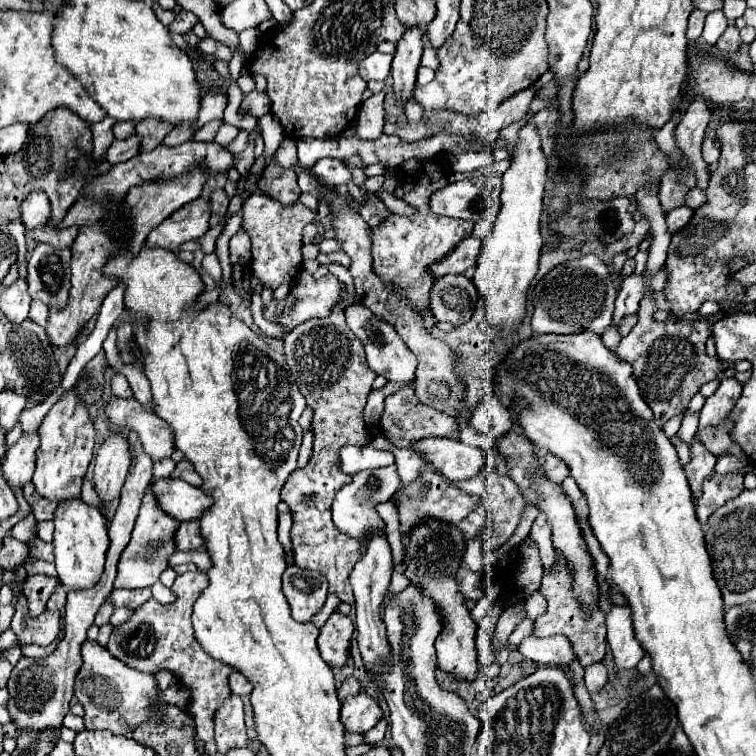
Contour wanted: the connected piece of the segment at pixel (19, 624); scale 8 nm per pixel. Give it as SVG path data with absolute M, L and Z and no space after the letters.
M10 581L10 589L16 593L16 613L12 619L12 629L18 635L20 643L38 643L50 645L60 633L60 613L46 610L40 617L30 617L26 609L26 597L22 595L22 581Z

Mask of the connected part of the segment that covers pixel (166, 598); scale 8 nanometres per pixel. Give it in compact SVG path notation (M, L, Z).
M160 581L156 582L151 587L152 597L163 605L173 603L176 596L172 593L170 588L164 586Z

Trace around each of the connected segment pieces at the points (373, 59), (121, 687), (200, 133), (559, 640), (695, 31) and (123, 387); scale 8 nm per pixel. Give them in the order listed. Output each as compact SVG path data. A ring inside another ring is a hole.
M374 51L362 61L360 77L364 81L386 81L386 77L390 75L390 63L392 63L392 55Z
M86 639L82 643L82 665L80 665L78 675L76 675L74 695L86 709L86 715L84 715L84 727L86 729L108 729L108 731L112 731L116 735L126 735L128 731L132 731L136 725L140 725L142 721L146 721L150 717L150 707L158 705L158 703L152 703L156 693L158 693L158 685L156 685L154 675L136 671L136 669L128 667L126 663L114 659L108 653L106 647L98 645L98 641L88 641Z
M214 120L200 128L193 136L192 140L210 142L214 140L218 129L225 124L224 120Z
M554 635L554 637L546 637L546 639L538 639L538 637L526 637L520 645L518 651L536 663L542 665L560 665L566 667L572 659L572 647L570 641L562 635Z
M698 9L692 11L692 15L690 15L690 19L688 19L688 31L686 31L686 37L688 37L690 41L696 41L696 39L700 37L702 27L704 27L704 17L706 17L706 13L702 13L702 11L698 11Z
M116 373L116 375L112 377L110 389L112 389L112 393L114 393L116 397L122 397L122 399L130 399L130 397L134 397L132 387L130 387L128 379L126 379L122 373Z

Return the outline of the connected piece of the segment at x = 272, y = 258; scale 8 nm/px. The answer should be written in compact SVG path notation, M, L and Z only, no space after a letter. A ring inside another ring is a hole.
M254 193L242 205L242 229L250 235L252 259L250 269L268 289L278 289L282 283L292 283L302 265L302 229L316 219L316 213L300 201L292 207L278 205L278 201Z

